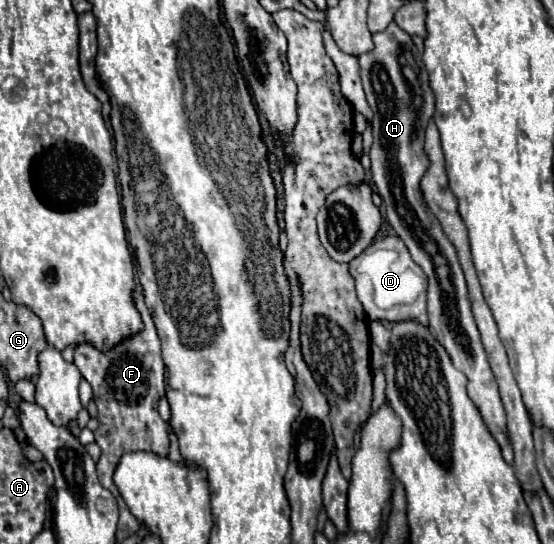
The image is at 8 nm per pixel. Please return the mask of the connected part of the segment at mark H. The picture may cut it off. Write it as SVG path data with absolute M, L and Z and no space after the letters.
M390 22L384 32L374 34L372 40L374 48L358 56L366 100L374 110L374 144L370 152L372 178L380 198L386 204L386 218L390 226L408 246L412 260L428 276L428 316L432 316L430 332L446 348L452 364L468 378L468 396L482 414L486 428L498 442L504 460L512 464L514 454L512 444L508 440L504 406L498 394L496 378L488 364L486 350L480 340L480 332L472 316L468 288L456 256L456 248L444 234L438 218L430 212L420 192L420 178L430 166L430 160L424 152L424 132L428 120L434 114L434 92L430 88L428 72L422 62L422 54L414 46L412 38L396 22Z

